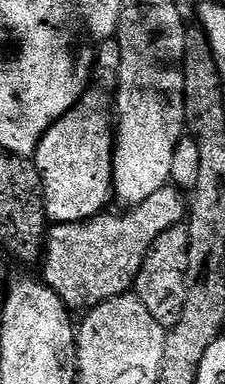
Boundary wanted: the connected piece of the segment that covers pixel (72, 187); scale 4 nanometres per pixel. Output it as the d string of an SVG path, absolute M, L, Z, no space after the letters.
M116 38L97 48L88 88L73 108L41 139L35 162L41 174L45 214L53 223L83 223L102 214L114 198L113 145L115 142L115 96L117 71L121 67L121 46Z

